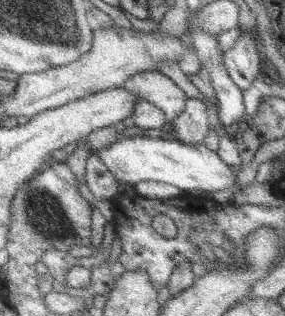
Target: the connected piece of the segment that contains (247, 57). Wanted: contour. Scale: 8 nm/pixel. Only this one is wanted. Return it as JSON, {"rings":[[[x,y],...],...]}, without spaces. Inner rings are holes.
{"rings":[[[241,33],[222,58],[228,78],[241,90],[247,90],[260,75],[261,62],[249,34]]]}

